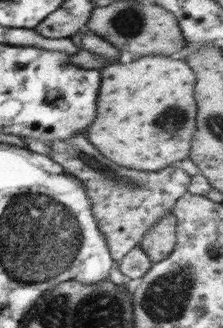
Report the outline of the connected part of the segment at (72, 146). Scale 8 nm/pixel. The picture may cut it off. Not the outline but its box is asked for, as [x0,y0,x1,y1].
[49,136,192,261]

